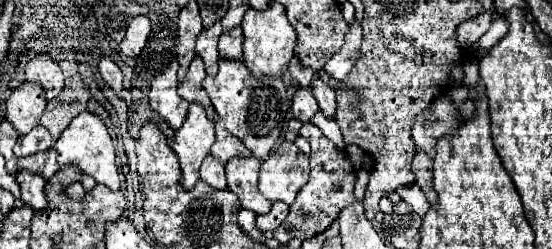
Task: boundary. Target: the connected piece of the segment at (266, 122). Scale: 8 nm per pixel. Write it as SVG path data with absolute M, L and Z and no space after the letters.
M220 60L218 66L218 74L214 78L206 76L202 86L208 92L216 114L224 120L226 130L240 138L254 158L264 160L278 144L280 134L284 130L286 114L290 110L286 86L282 78L252 78L252 74L242 62Z

